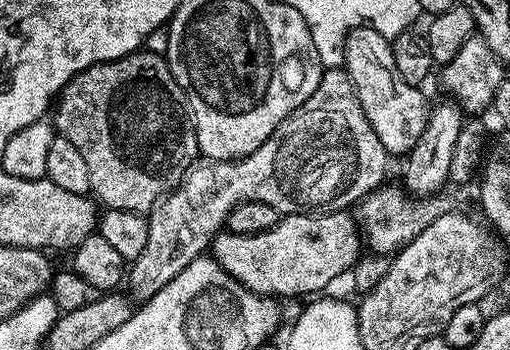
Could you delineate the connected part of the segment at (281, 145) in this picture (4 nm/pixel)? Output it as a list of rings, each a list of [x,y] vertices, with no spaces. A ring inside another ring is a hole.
[[[327,68],[322,74],[316,91],[304,104],[284,123],[272,131],[272,135],[252,155],[240,161],[211,161],[198,163],[182,179],[181,185],[172,193],[167,193],[149,214],[148,244],[144,251],[128,269],[128,285],[134,293],[149,295],[160,291],[188,263],[203,256],[211,248],[212,242],[219,233],[223,232],[227,219],[240,203],[245,201],[259,201],[268,203],[268,207],[276,207],[279,214],[314,213],[315,211],[346,211],[353,201],[362,196],[373,194],[387,180],[386,160],[388,154],[384,143],[376,135],[372,123],[362,110],[358,92],[345,68]]]

